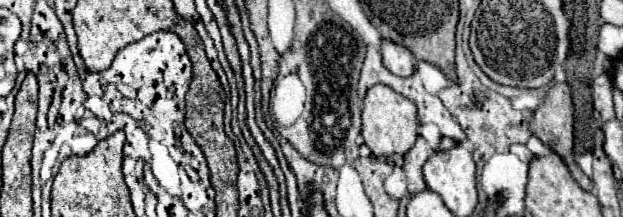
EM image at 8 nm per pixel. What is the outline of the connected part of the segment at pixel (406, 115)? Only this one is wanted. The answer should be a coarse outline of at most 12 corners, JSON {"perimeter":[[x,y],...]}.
{"perimeter":[[387,85],[367,91],[365,145],[405,155],[417,139],[417,105]]}

